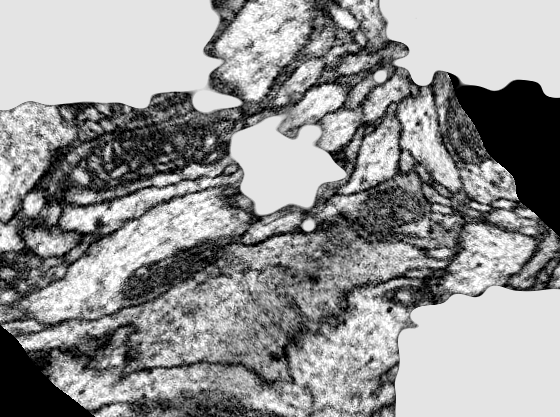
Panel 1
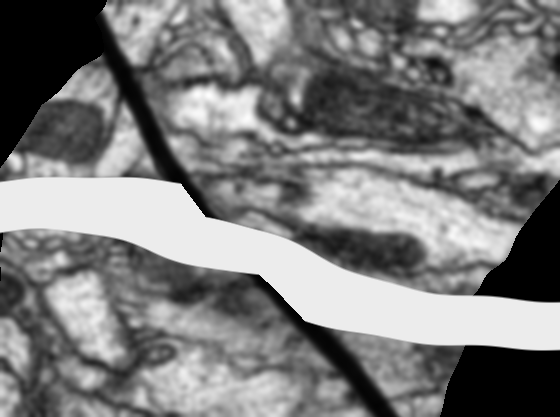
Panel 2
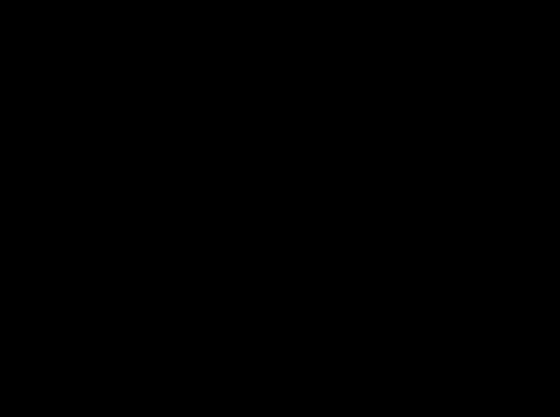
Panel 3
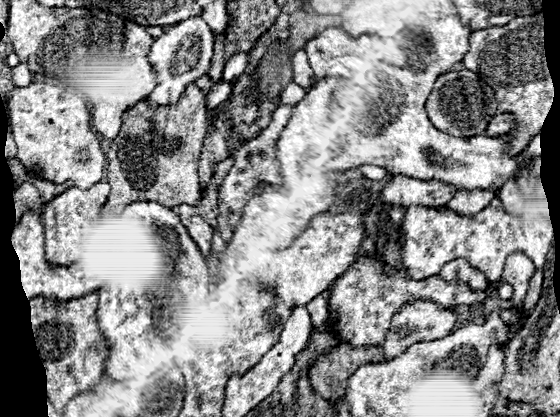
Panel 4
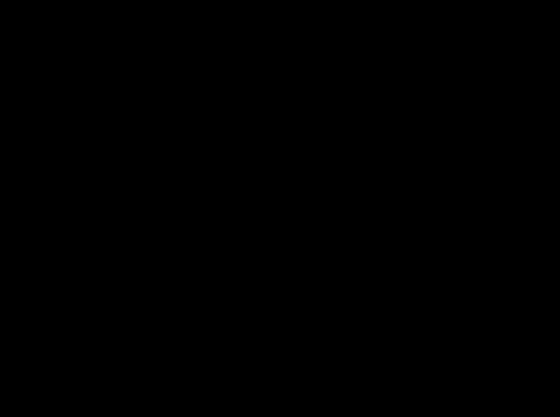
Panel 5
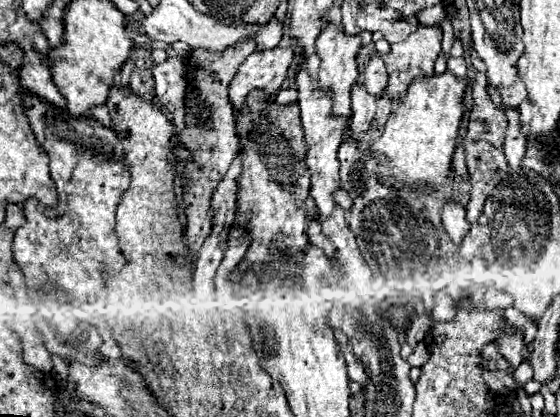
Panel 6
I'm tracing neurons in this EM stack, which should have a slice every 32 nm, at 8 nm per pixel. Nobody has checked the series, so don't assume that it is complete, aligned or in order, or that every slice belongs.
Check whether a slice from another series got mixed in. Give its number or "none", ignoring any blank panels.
4

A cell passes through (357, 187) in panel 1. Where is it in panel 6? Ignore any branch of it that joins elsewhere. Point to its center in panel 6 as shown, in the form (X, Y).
(265, 70)

